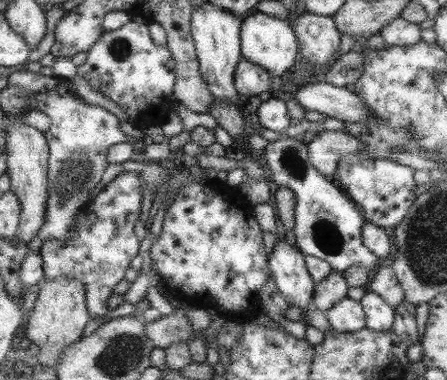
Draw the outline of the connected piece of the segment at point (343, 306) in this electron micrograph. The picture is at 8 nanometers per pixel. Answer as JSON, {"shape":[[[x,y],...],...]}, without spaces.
{"shape":[[[344,299],[327,313],[331,328],[337,332],[352,333],[367,328],[367,315],[361,301]]]}

